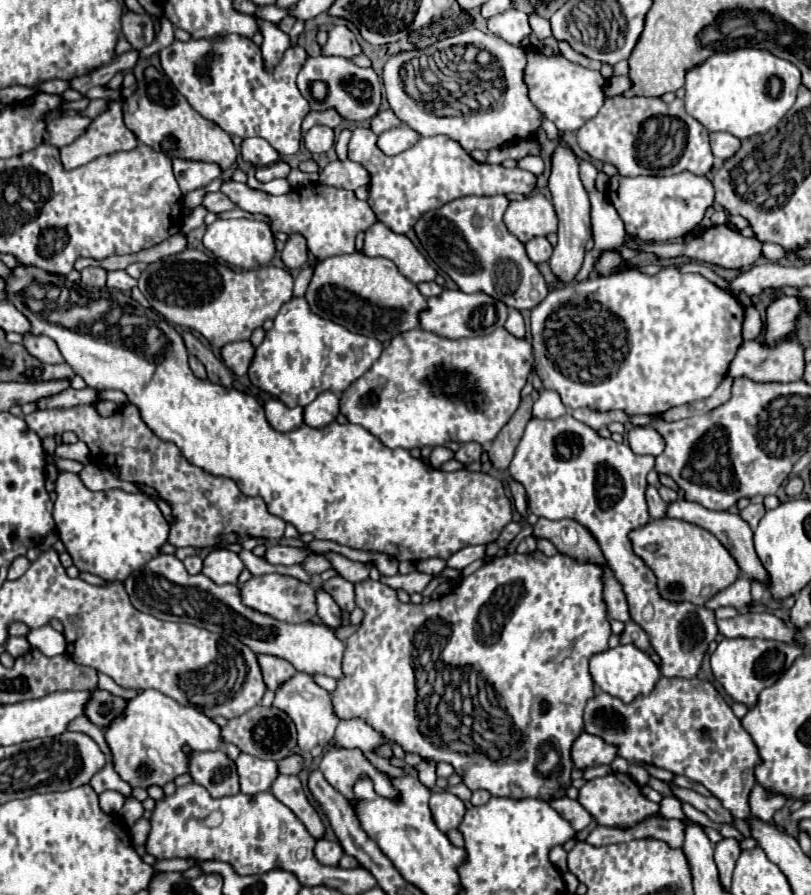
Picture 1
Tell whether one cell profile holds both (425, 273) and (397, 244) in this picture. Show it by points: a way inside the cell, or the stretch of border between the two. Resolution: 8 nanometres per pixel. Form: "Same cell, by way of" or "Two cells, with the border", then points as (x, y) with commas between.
Same cell, by way of (413, 256)

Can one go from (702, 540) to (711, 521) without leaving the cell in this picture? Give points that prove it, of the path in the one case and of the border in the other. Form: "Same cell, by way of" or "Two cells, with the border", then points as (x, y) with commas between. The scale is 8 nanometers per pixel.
Two cells, with the border (666, 517), (689, 522), (689, 524), (695, 524), (695, 526), (711, 532), (731, 553), (731, 556), (733, 556), (741, 569), (741, 574)

